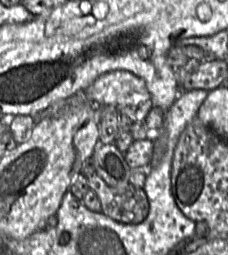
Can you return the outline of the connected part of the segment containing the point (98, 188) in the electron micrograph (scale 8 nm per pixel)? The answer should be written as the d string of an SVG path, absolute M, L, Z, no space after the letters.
M97 173L87 177L89 187L100 199L102 213L115 221L124 224L139 224L148 216L150 205L148 197L143 188L139 188L129 183L125 187L109 186Z

